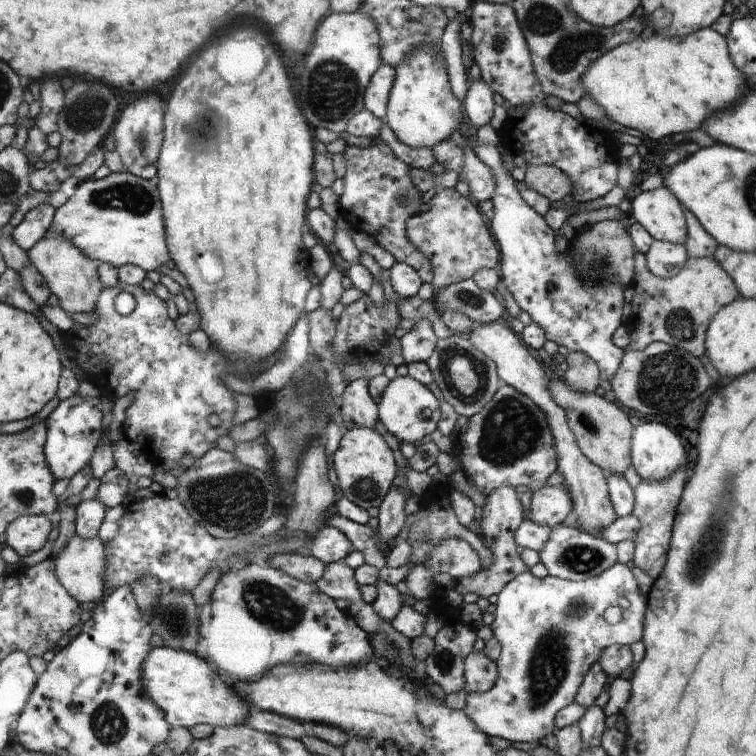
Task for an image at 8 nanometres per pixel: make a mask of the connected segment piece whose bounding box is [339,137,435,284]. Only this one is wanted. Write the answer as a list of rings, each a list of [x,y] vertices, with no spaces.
[[[378,137],[372,138],[372,143],[367,148],[347,146],[343,154],[346,173],[343,178],[344,192],[339,202],[341,216],[346,224],[353,231],[366,232],[372,236],[375,244],[390,252],[397,263],[411,266],[420,275],[422,282],[430,284],[435,276],[431,259],[406,234],[406,222],[419,212],[418,207],[422,204],[421,194],[410,178],[410,168],[404,164],[403,159],[394,156],[392,149],[387,144],[382,144]]]

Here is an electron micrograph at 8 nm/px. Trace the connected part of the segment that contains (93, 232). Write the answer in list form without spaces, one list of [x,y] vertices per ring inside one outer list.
[[[130,171],[111,173],[103,179],[87,178],[77,187],[74,196],[58,209],[55,224],[47,236],[67,235],[98,266],[110,263],[116,268],[122,268],[133,264],[145,268],[147,272],[160,270],[173,258],[168,248],[168,223],[159,184],[158,177],[147,179]]]

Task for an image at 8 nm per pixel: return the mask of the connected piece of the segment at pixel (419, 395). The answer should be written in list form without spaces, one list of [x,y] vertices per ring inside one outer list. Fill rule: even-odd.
[[[412,376],[396,377],[384,389],[378,403],[379,419],[387,428],[388,432],[396,436],[400,442],[418,442],[422,436],[428,436],[434,432],[438,420],[440,420],[440,406],[434,394],[421,382]]]

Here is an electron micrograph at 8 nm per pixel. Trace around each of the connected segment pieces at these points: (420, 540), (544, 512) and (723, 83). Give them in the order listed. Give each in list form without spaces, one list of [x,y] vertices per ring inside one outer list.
[[[440,482],[440,484],[430,485],[429,489],[423,492],[420,508],[414,514],[408,515],[405,518],[405,524],[408,529],[408,538],[405,541],[412,548],[409,562],[424,562],[426,556],[440,542],[446,540],[446,538],[460,538],[460,540],[466,540],[466,543],[474,548],[474,552],[478,552],[482,568],[488,568],[493,561],[492,551],[488,550],[486,543],[480,535],[472,534],[468,527],[465,527],[459,521],[458,515],[455,513],[455,510],[452,510],[452,506],[450,506],[450,494],[448,492],[450,492],[451,488],[450,482],[444,484]]]
[[[563,484],[544,486],[533,491],[525,519],[552,528],[563,524],[572,511],[572,498]]]
[[[703,28],[684,38],[654,34],[646,40],[638,37],[632,42],[616,46],[591,66],[584,74],[583,82],[587,95],[592,96],[592,100],[604,108],[606,116],[612,122],[640,130],[645,140],[649,141],[660,140],[676,132],[696,130],[702,122],[706,124],[708,118],[716,116],[715,113],[728,110],[728,104],[732,104],[742,94],[742,73],[735,66],[725,36],[714,29]]]

